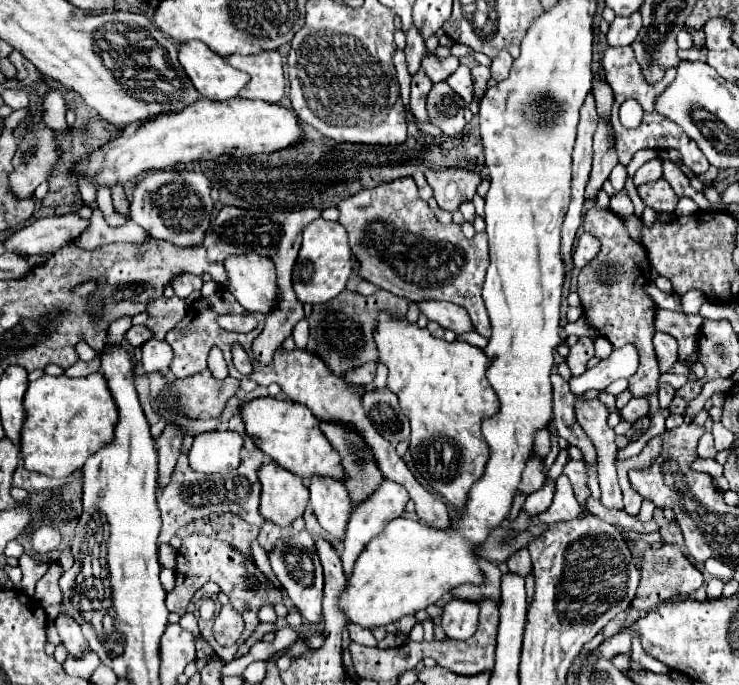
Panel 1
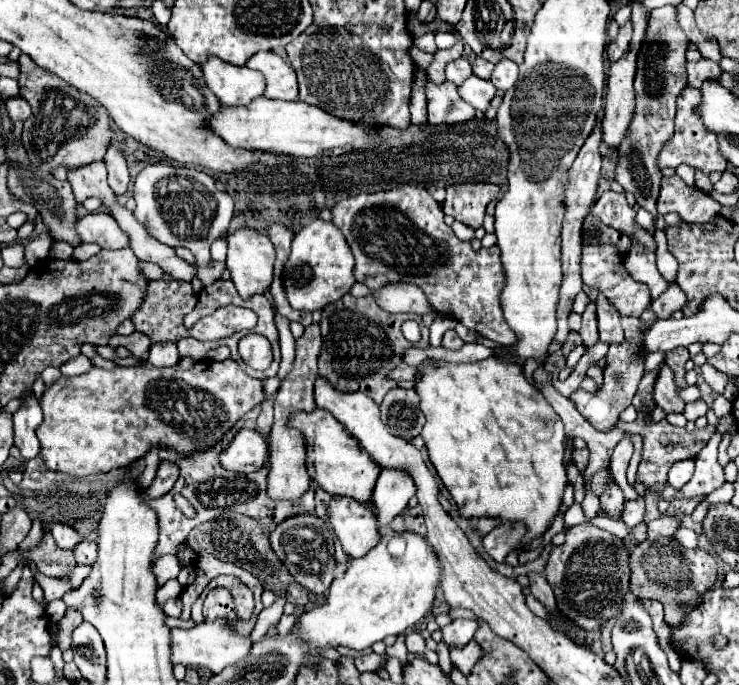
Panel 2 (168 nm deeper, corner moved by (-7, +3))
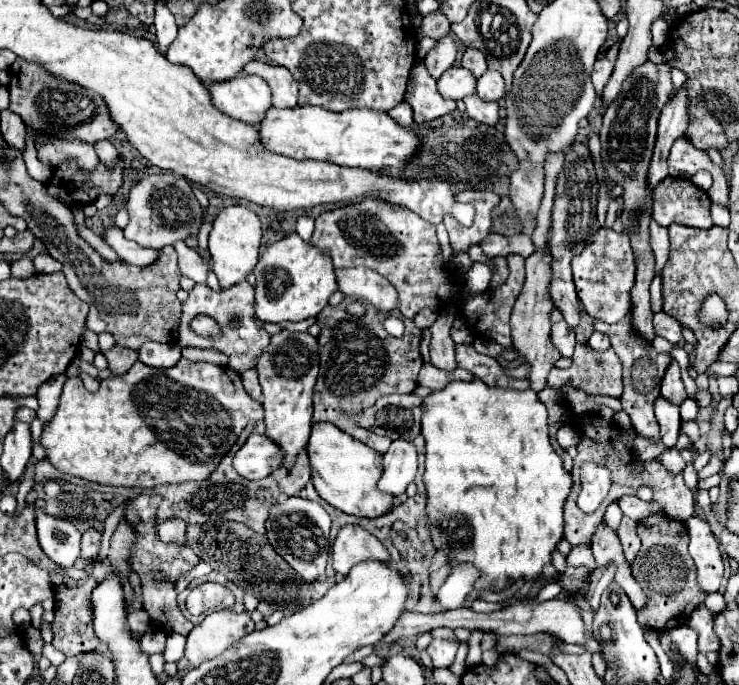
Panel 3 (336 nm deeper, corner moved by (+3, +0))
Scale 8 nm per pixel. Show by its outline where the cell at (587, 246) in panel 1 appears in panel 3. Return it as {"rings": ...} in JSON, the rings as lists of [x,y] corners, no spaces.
{"rings":[[[598,229],[594,241],[572,259],[574,285],[586,313],[604,323],[618,323],[630,313],[630,289],[634,285],[634,255],[626,233]]]}

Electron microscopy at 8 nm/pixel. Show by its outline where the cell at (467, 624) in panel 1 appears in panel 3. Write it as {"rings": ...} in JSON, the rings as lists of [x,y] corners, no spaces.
{"rings":[[[432,639],[432,643],[428,645],[432,665],[434,667],[448,667],[456,657],[458,647],[460,647],[458,639]]]}

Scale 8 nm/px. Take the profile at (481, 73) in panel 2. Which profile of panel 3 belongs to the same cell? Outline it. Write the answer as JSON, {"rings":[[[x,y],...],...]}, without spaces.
{"rings":[[[466,49],[464,57],[462,57],[462,67],[470,69],[474,73],[474,77],[478,79],[486,71],[486,57],[484,57],[484,53],[480,53],[478,49]]]}

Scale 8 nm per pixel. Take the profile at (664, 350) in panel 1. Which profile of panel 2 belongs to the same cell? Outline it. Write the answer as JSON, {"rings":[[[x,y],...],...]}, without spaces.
{"rings":[[[688,348],[670,350],[668,356],[666,356],[666,364],[672,368],[672,372],[674,372],[674,380],[676,380],[676,384],[678,384],[680,388],[686,388],[686,386],[688,386],[686,380],[684,380],[684,376],[686,376],[686,368],[684,368],[684,364],[686,364],[688,360],[690,360]]]}

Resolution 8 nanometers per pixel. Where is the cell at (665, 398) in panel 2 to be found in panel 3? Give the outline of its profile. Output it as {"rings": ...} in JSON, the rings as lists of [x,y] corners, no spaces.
{"rings":[[[658,395],[658,399],[654,401],[654,411],[656,411],[656,419],[660,423],[660,437],[662,443],[666,447],[674,447],[678,433],[680,433],[680,411],[678,405],[672,405],[668,401],[664,401],[664,397]]]}

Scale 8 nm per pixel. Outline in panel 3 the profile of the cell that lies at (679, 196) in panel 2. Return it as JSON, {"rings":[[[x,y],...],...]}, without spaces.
{"rings":[[[666,177],[654,189],[652,219],[664,227],[680,223],[710,229],[710,197],[688,179]]]}

